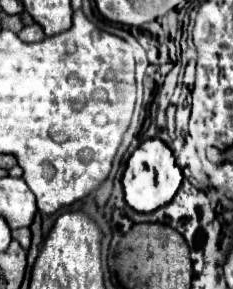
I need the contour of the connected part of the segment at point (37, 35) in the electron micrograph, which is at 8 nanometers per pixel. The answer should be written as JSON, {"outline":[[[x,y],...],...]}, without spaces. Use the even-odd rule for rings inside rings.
{"outline":[[[32,24],[32,26],[24,26],[18,32],[18,38],[22,38],[24,42],[40,42],[46,38],[46,34],[44,34],[44,28],[40,24]]]}

